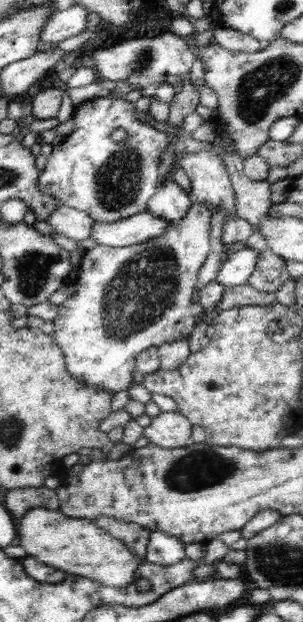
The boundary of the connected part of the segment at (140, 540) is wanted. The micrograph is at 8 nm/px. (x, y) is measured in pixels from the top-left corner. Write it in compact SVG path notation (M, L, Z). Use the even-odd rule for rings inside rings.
M100 515L94 519L98 527L103 528L104 531L110 532L116 539L122 540L127 547L134 551L134 554L138 554L138 558L144 559L146 555L146 547L148 547L148 539L151 531L136 525L135 523L128 523L127 521L120 521L107 515Z

